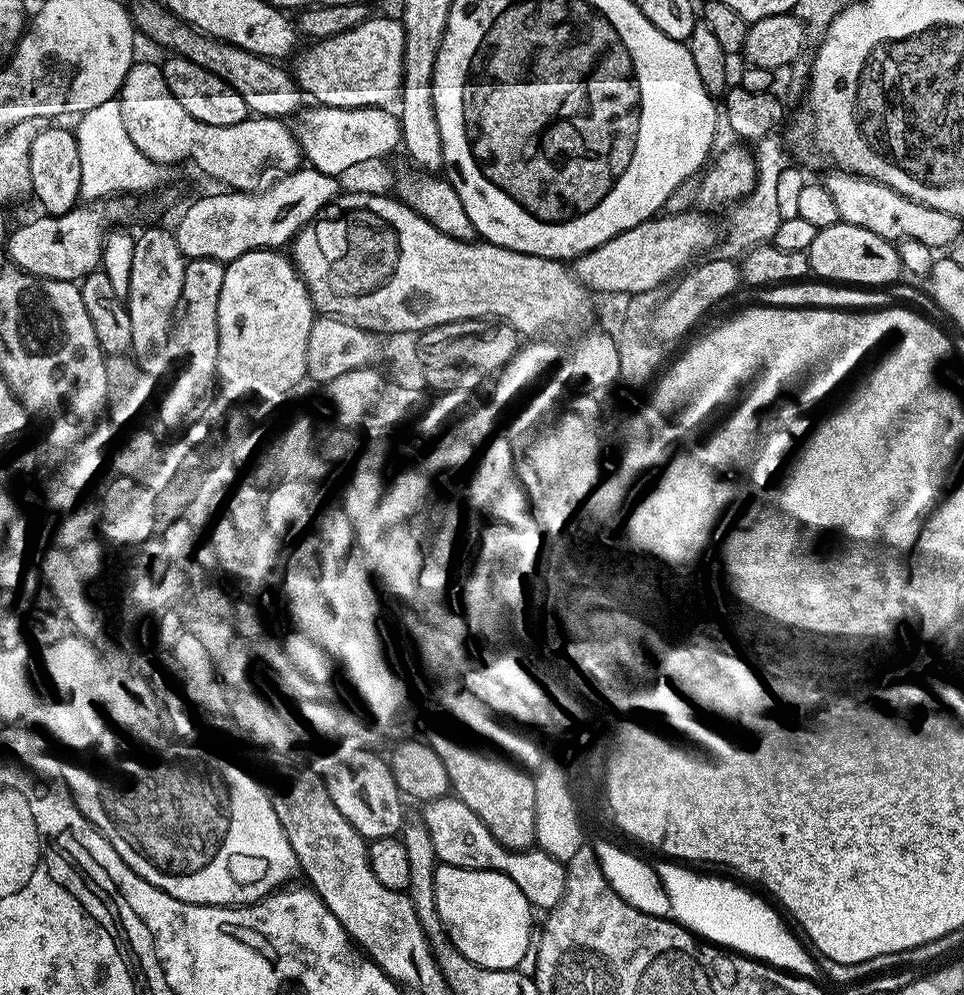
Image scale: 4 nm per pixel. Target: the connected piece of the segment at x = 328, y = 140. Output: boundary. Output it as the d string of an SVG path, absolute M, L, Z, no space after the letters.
M317 104L308 107L295 113L290 122L290 129L305 161L327 176L338 177L340 172L351 165L383 159L387 157L386 154L401 145L399 117L391 109L340 108Z

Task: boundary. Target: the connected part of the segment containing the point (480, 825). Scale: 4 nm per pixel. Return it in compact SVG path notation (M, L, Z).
M449 794L427 801L422 808L422 817L428 827L430 843L434 846L434 854L439 863L462 866L466 870L506 874L506 878L510 878L510 882L514 882L514 886L518 886L518 890L526 894L526 898L536 910L550 910L560 901L566 882L565 863L537 846L526 848L523 852L513 852L512 849L502 846L478 814L470 810L459 797Z

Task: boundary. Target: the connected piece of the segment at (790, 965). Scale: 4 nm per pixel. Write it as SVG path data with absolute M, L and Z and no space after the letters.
M668 858L661 861L661 864L655 865L655 869L669 895L671 915L689 932L725 950L755 958L792 974L808 974L811 970L812 960L804 953L805 945L800 945L792 937L791 930L780 921L781 913L763 895L755 896L716 876L699 876L688 869L691 867Z

